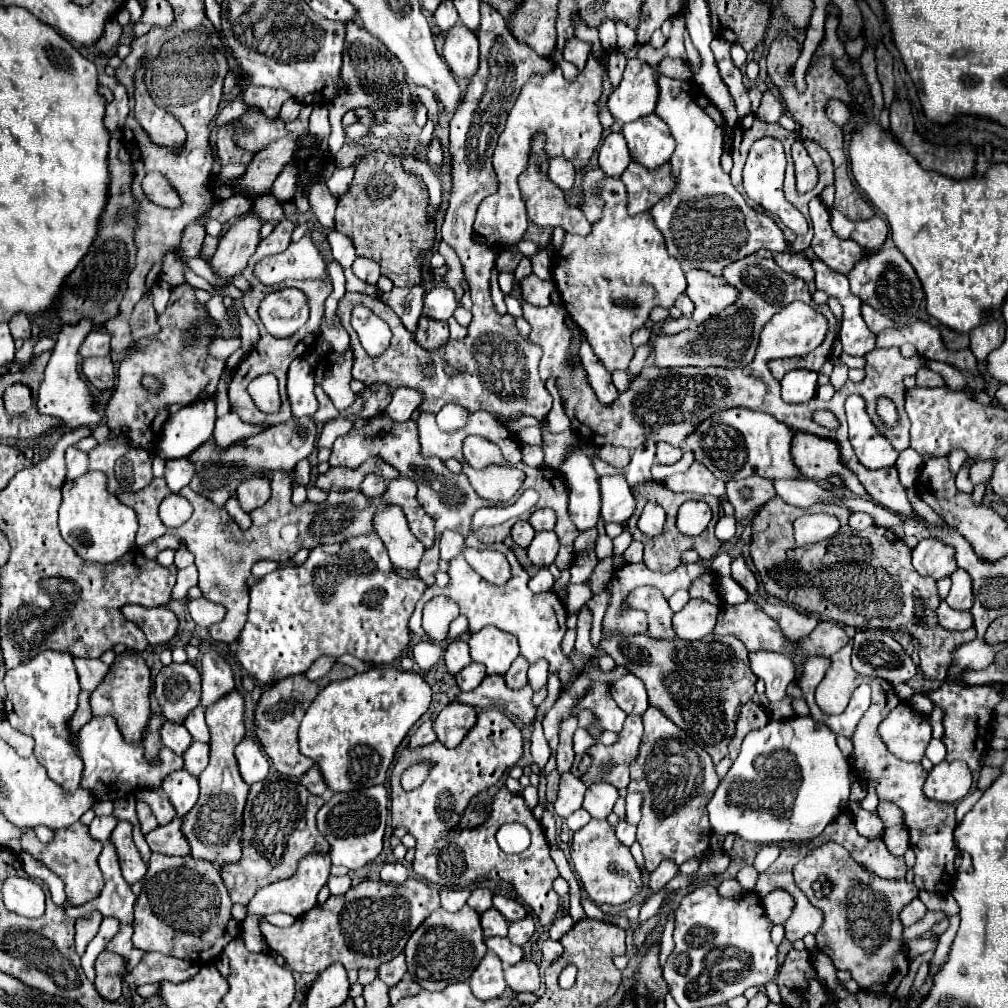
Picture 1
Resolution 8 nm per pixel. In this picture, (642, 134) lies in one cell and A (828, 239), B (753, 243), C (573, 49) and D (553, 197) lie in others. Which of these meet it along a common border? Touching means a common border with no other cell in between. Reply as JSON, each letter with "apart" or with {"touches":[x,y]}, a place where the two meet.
{"A":"apart","B":{"touches":[670,133]},"C":"apart","D":"apart"}

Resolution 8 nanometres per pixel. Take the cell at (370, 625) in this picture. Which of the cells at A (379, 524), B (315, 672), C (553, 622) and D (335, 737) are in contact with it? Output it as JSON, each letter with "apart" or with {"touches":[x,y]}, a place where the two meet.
{"A":{"touches":[386,550]},"B":{"touches":[318,658]},"C":{"touches":[412,613]},"D":{"touches":[380,664]}}

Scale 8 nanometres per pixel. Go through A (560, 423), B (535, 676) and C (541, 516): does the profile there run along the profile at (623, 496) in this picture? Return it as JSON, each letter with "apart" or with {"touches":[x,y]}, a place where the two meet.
{"A":"apart","B":"apart","C":"apart"}

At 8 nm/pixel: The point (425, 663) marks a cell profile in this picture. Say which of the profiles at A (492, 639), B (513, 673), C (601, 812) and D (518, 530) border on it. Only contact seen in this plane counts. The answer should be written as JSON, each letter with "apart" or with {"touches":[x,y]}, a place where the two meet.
{"A":"apart","B":"apart","C":"apart","D":"apart"}

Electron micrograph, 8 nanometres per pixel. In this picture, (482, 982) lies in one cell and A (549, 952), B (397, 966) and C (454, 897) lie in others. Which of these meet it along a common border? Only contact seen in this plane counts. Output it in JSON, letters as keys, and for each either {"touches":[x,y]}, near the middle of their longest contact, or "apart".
{"A":"apart","B":"apart","C":"apart"}

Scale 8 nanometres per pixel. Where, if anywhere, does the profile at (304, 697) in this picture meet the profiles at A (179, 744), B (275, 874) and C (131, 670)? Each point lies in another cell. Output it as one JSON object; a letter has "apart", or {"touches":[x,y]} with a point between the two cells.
{"A":"apart","B":{"touches":[284,776]},"C":"apart"}

